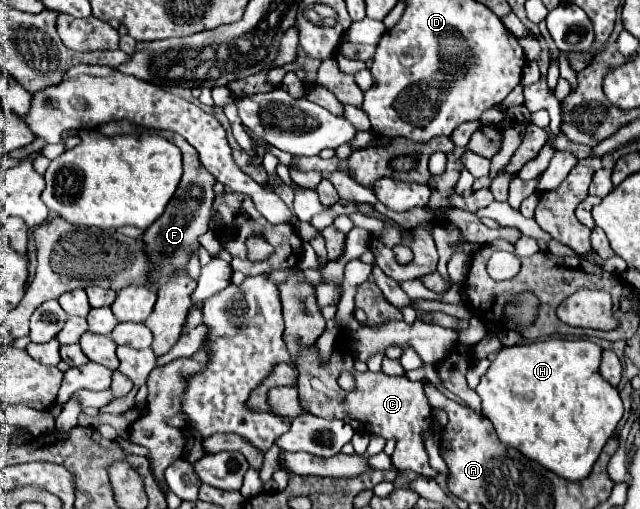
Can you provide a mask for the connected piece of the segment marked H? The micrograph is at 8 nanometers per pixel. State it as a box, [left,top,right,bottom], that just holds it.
[476,338,624,480]

